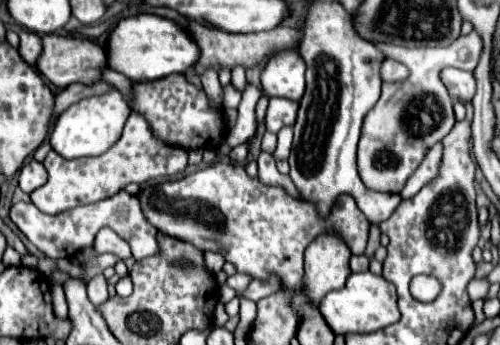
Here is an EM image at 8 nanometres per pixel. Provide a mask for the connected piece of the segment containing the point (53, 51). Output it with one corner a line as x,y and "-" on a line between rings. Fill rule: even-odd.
56,34
42,36
42,44
44,44
44,50
42,50
42,56
38,58
36,68
54,86
66,88
68,84
74,84
74,82
94,86
96,82
102,80
102,70
108,66
108,54
104,46
98,46
92,40
82,36
56,36

